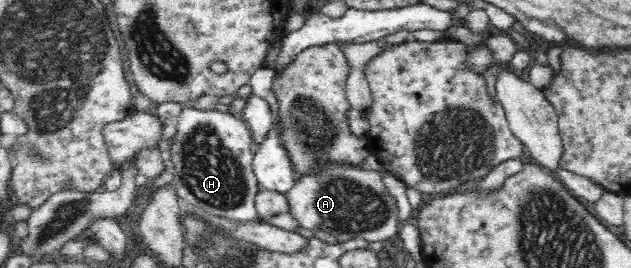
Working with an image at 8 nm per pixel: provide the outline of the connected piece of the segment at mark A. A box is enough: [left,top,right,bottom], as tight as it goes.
[287,166,399,242]

